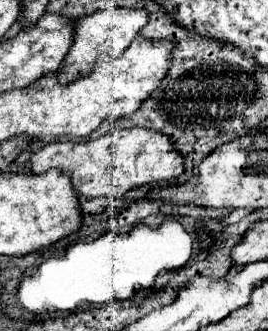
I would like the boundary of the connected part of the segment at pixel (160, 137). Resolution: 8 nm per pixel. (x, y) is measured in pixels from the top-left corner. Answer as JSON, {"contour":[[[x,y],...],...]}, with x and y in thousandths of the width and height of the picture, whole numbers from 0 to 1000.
{"contour":[[[493,384],[433,390],[366,420],[313,432],[209,426],[179,432],[112,474],[119,523],[164,523],[179,511],[246,517],[269,529],[276,571],[313,595],[455,595],[470,577],[545,553],[642,547],[687,523],[687,486],[672,462],[634,438],[612,402]]]}

